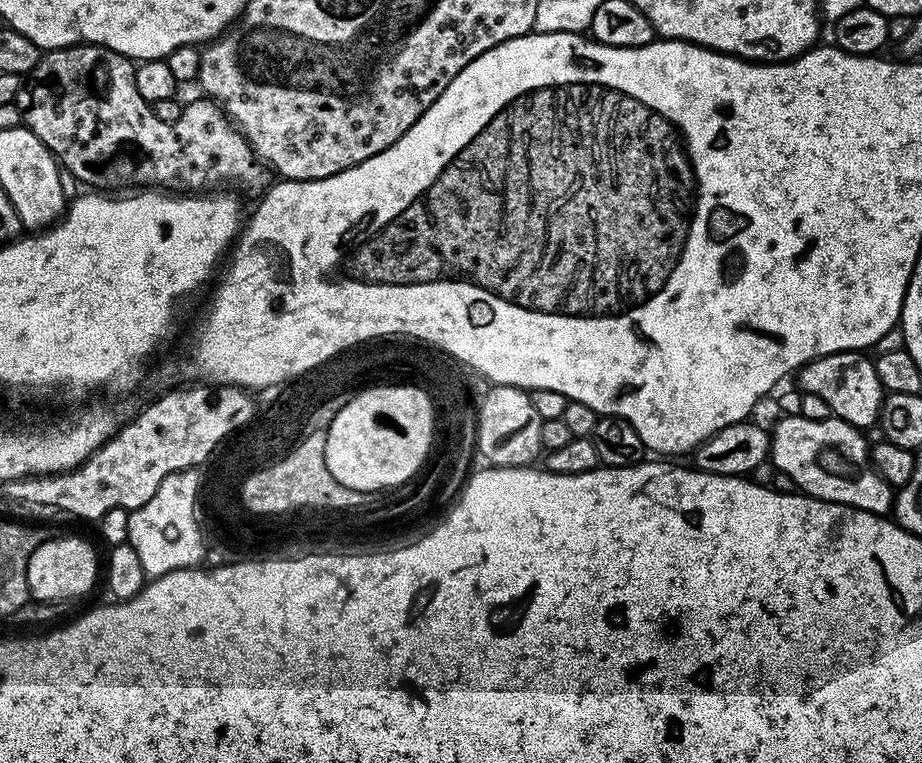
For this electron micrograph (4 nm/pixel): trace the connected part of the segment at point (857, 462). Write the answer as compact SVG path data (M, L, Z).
M781 415L770 432L770 461L777 472L788 475L803 495L828 504L845 504L887 517L894 508L894 490L872 464L865 433L845 420L811 420L805 416Z

